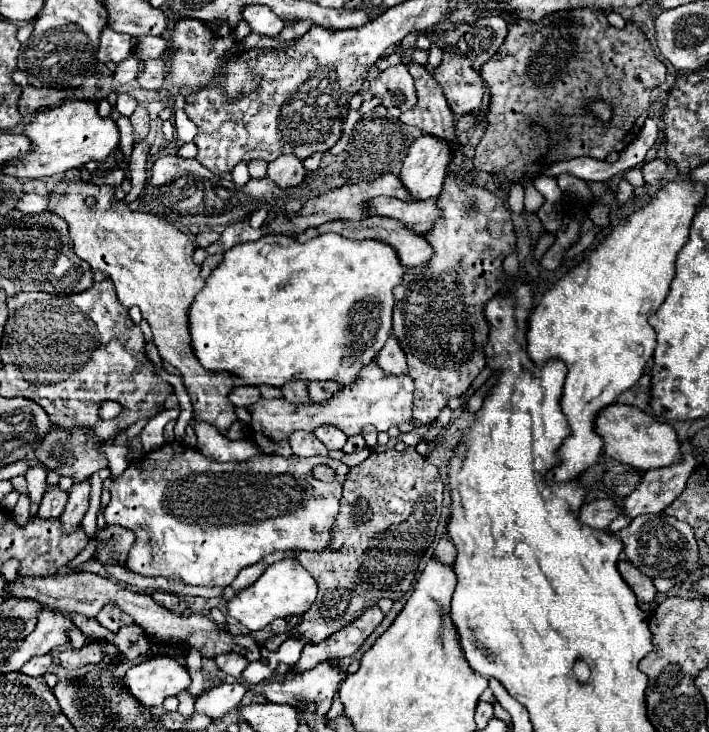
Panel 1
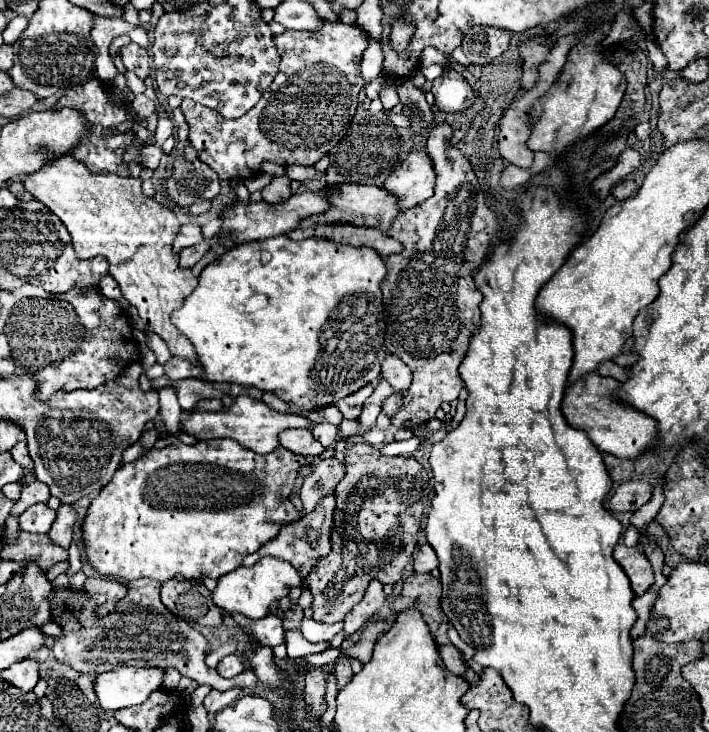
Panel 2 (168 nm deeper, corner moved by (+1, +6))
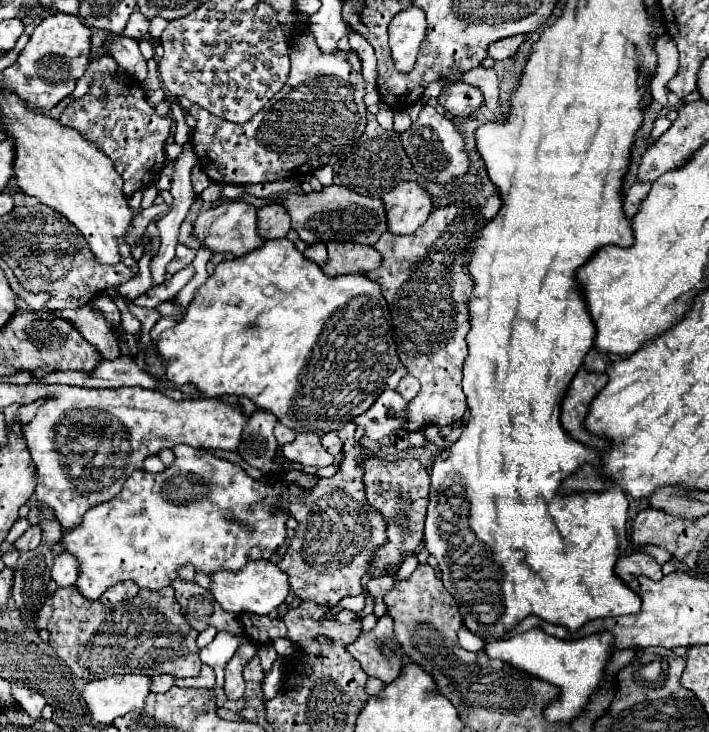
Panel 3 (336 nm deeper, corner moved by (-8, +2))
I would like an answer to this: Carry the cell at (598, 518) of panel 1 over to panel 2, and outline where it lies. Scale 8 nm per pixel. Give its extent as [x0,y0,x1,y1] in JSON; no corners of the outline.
[607,480,653,514]

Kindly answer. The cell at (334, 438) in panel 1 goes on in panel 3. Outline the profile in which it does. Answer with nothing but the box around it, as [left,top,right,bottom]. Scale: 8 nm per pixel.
[322,432,344,456]

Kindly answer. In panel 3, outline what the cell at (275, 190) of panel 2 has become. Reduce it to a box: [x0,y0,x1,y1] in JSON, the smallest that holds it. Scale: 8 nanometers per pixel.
[258,204,290,238]

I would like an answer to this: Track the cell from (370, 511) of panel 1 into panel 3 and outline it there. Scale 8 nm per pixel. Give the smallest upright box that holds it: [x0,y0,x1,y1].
[366,456,430,576]

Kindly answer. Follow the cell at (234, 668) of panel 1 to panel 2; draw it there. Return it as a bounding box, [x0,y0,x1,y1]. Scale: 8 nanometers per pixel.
[217,654,245,678]

